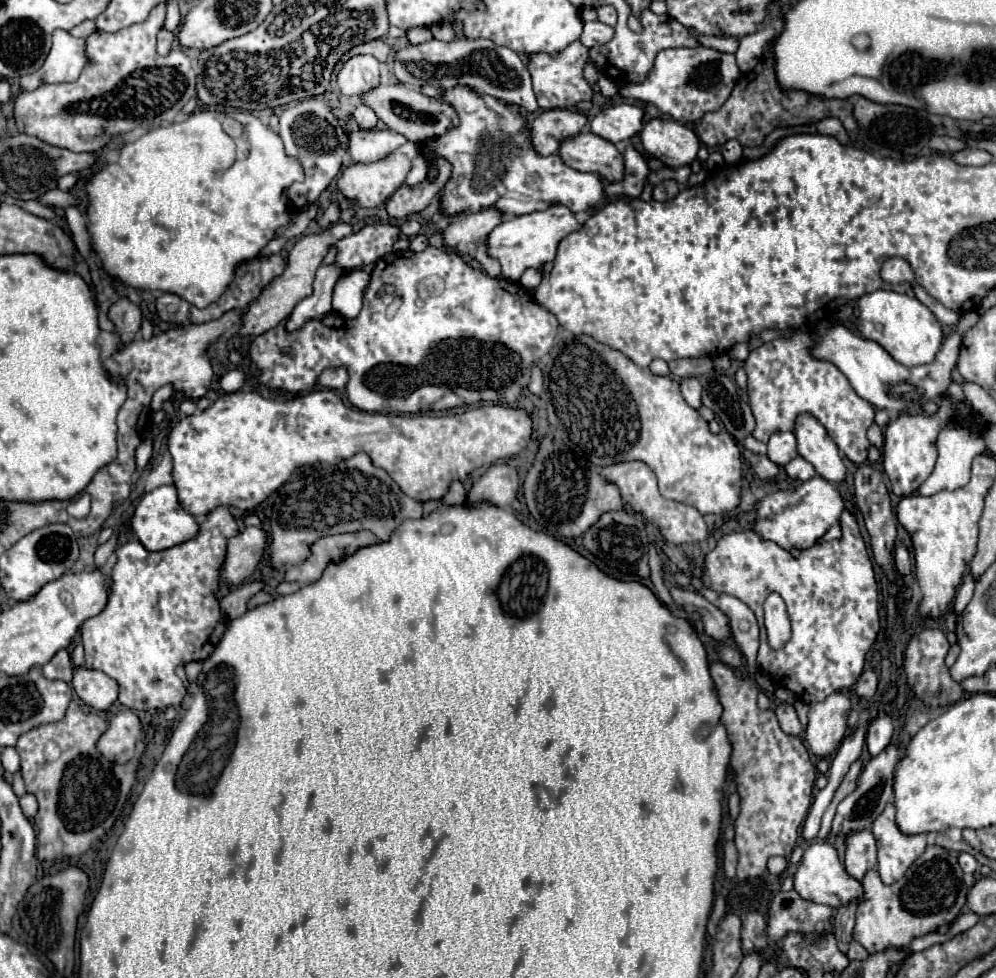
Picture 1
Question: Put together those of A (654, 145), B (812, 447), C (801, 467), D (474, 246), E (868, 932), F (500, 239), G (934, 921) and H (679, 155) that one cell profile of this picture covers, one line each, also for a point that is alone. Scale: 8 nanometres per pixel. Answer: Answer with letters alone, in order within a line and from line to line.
A H
B
C
D
E G
F

